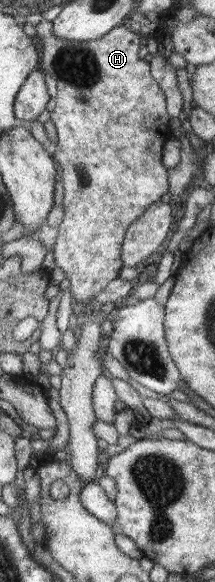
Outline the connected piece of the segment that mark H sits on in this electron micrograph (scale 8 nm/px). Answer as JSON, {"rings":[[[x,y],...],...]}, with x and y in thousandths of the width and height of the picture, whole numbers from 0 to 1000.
{"rings":[[[205,33],[158,45],[163,60],[195,67],[186,122],[223,125],[265,143],[256,182],[228,194],[228,206],[260,223],[260,246],[223,246],[223,254],[279,287],[298,373],[265,390],[242,435],[251,455],[316,478],[349,529],[377,538],[512,479],[549,476],[567,459],[563,418],[586,393],[670,366],[679,354],[772,333],[781,309],[749,278],[749,259],[763,242],[805,234],[781,218],[763,162],[698,129],[693,108],[642,101],[660,69],[637,57],[558,43],[456,67],[358,72],[260,65],[242,58],[242,38]]]}

